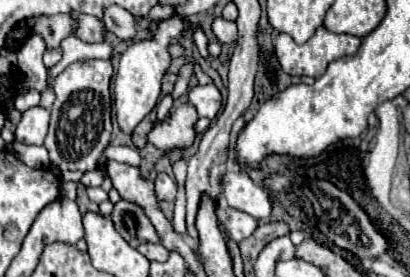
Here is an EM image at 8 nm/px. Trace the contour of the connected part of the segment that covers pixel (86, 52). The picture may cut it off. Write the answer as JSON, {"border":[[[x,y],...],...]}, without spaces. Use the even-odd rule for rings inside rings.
{"border":[[[77,36],[65,38],[61,48],[63,48],[63,58],[61,58],[61,62],[57,66],[49,68],[49,84],[53,84],[53,78],[59,72],[63,72],[69,64],[79,62],[79,60],[107,60],[110,58],[111,52],[113,52],[111,44],[106,41],[97,44],[87,44],[87,42],[81,42]]]}

